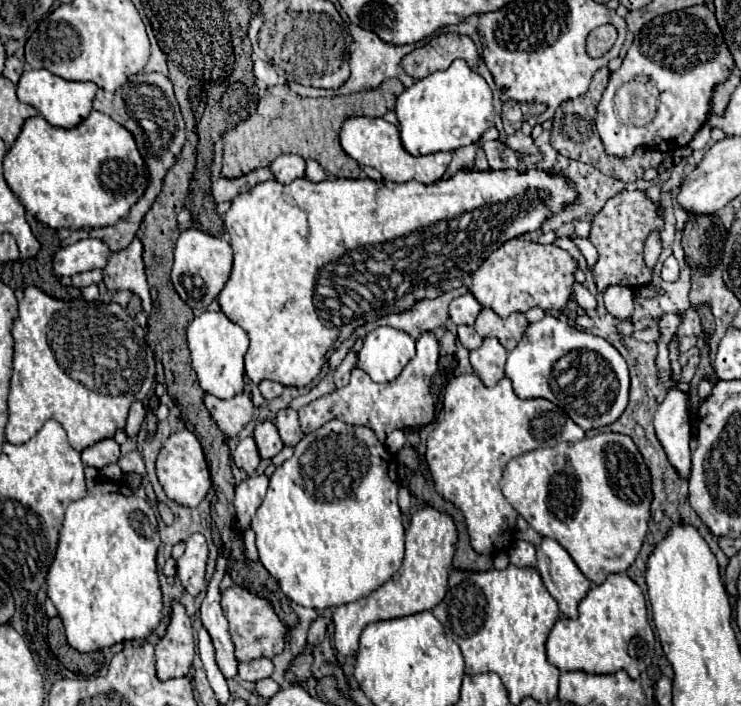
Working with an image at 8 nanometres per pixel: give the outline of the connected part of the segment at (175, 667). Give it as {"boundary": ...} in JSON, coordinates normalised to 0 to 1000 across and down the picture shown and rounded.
{"boundary":[[[235,848],[229,865],[229,885],[224,899],[211,911],[211,950],[213,962],[248,959],[259,942],[262,931],[262,902],[259,882],[251,871],[248,857]]]}

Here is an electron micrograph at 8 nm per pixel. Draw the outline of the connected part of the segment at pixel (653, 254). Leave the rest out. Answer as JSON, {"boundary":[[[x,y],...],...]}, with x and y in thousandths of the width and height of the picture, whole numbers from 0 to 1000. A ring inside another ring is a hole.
{"boundary":[[[880,327],[877,336],[872,339],[872,350],[869,350],[869,373],[874,375],[877,384],[883,384],[883,375],[888,370],[893,358],[893,339],[891,339],[891,330],[888,327]]]}

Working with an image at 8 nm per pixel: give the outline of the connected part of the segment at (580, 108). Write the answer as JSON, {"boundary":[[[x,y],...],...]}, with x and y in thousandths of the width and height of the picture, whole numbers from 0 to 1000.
{"boundary":[[[818,95],[807,98],[802,112],[799,112],[799,123],[791,135],[785,135],[783,140],[772,140],[772,143],[764,143],[758,146],[753,154],[750,154],[750,163],[748,163],[748,180],[742,186],[742,203],[745,208],[761,220],[761,222],[769,222],[769,225],[777,225],[777,228],[785,228],[785,231],[794,231],[794,234],[802,234],[807,242],[812,242],[815,248],[821,251],[829,251],[829,254],[837,254],[845,251],[848,256],[850,254],[866,254],[869,242],[874,237],[880,237],[880,228],[877,228],[877,214],[874,211],[858,211],[858,217],[848,225],[848,228],[837,228],[831,222],[821,222],[810,205],[810,194],[804,188],[804,180],[802,180],[802,169],[804,169],[804,152],[810,146],[810,132],[815,132],[818,126],[818,118],[821,118],[821,106],[823,101]]]}

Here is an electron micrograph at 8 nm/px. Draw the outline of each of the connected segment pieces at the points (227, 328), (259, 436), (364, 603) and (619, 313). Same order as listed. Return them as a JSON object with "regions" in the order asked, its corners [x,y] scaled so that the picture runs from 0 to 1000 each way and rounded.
{"regions":[[[[275,441],[256,455],[251,475],[270,548],[297,565],[310,565],[324,557],[329,551],[329,500],[335,494],[335,475],[329,466],[313,458],[300,441]]],[[[367,596],[348,599],[345,610],[343,610],[343,622],[345,622],[345,633],[348,633],[348,642],[354,650],[367,650],[383,633],[383,627],[375,616],[375,608]]],[[[580,715],[564,721],[556,729],[553,746],[548,752],[548,789],[537,812],[532,812],[518,829],[513,829],[499,843],[451,863],[453,922],[462,928],[478,928],[483,919],[483,902],[497,882],[548,874],[575,863],[586,863],[599,848],[605,834],[605,812],[610,806],[615,766],[618,766],[618,752],[605,727],[596,727]]],[[[821,407],[815,415],[815,429],[823,446],[834,452],[850,452],[856,441],[856,412],[848,407]]]]}

